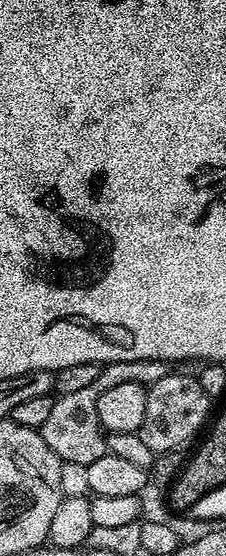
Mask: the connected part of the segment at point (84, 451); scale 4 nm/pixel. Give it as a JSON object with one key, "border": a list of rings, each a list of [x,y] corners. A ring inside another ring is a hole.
{"border":[[[133,360],[132,362],[108,362],[102,367],[93,384],[80,388],[77,392],[61,394],[55,398],[53,409],[45,419],[41,433],[45,444],[53,448],[60,462],[72,462],[73,464],[93,464],[93,460],[101,460],[101,456],[107,453],[107,439],[99,424],[97,416],[97,400],[101,392],[113,388],[113,384],[125,384],[126,382],[141,382],[150,384],[161,380],[169,373],[168,363],[161,360]]]}

